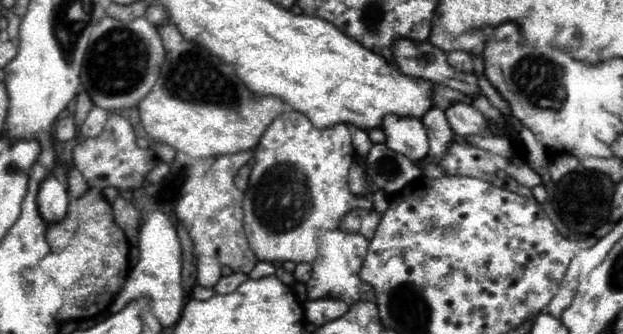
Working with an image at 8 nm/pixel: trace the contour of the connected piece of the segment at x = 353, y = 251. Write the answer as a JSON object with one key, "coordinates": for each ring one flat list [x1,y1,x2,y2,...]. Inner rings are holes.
{"coordinates":[[323,230,319,232,319,256,313,260,311,280,307,282,309,300,317,298,339,298,347,304,359,300,375,300,373,288,359,278,359,268,365,260,369,240,361,234,349,234,341,230]]}

